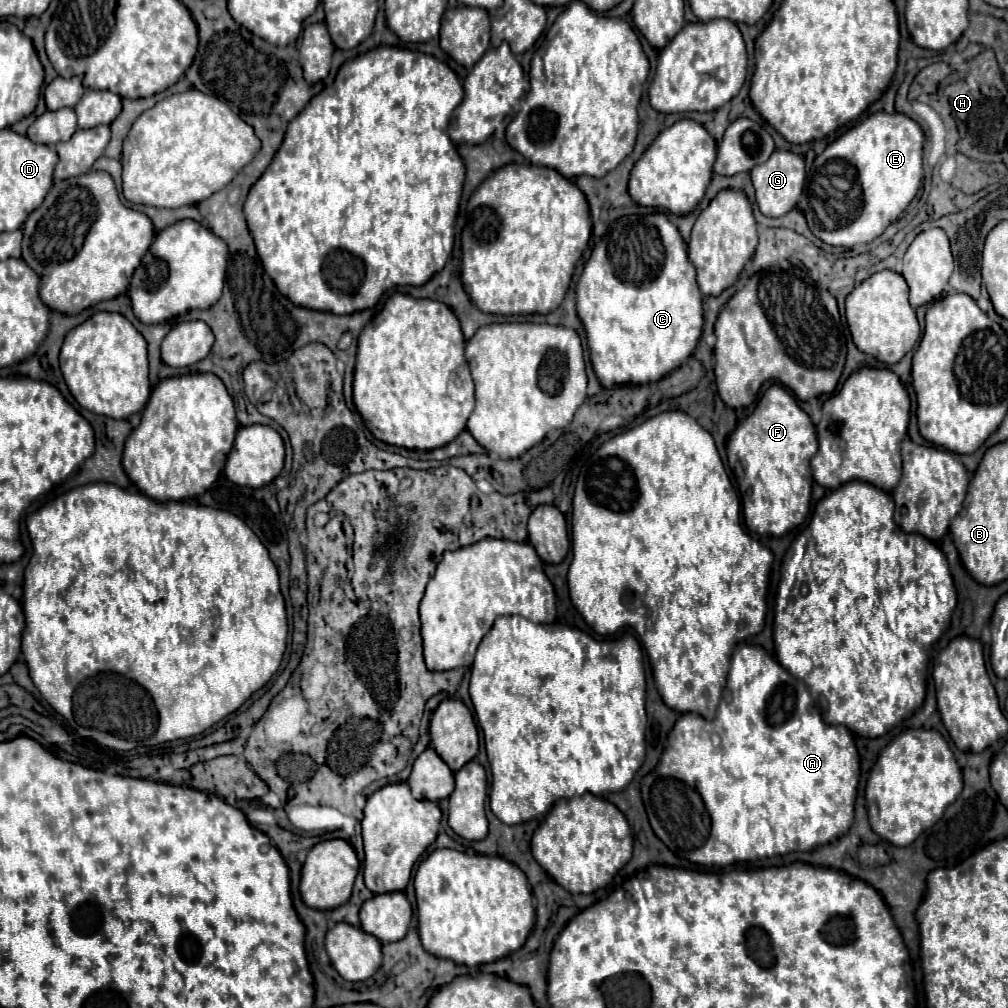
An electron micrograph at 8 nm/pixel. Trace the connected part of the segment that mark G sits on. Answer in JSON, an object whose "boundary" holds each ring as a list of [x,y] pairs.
{"boundary":[[[776,150],[764,164],[752,168],[752,184],[756,190],[756,202],[758,208],[764,216],[782,216],[790,212],[804,188],[804,178],[806,178],[806,166],[804,166],[804,156],[794,154],[794,152],[782,152]]]}

